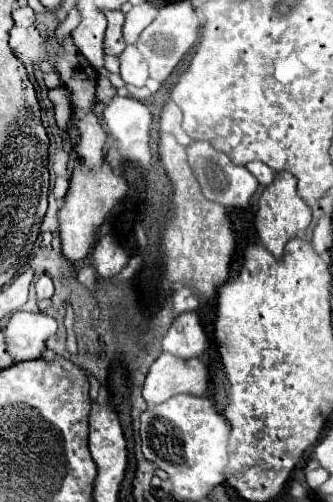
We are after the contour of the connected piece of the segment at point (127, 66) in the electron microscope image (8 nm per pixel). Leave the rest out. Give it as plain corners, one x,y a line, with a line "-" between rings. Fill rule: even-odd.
127,46
123,50
123,54
119,56
119,60
121,60
121,78
125,80
125,84
145,86
145,82
149,78
149,70
147,70
147,62
139,54
139,50
135,46

